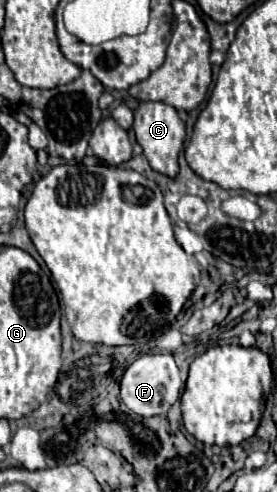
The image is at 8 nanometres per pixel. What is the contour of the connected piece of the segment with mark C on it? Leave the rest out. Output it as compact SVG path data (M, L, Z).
M159 101L139 103L139 107L135 109L133 131L137 135L137 143L143 147L143 155L147 157L151 169L173 179L179 173L177 157L179 157L179 151L181 151L183 141L185 141L185 125L179 119L177 111L171 105L159 103Z

